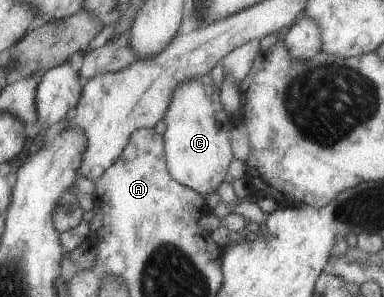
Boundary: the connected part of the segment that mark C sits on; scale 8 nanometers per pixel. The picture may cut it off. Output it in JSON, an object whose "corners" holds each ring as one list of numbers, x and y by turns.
{"corners":[[204,74,187,81,185,85,179,86,177,93,174,94,170,109,167,111,166,120,168,129,164,134,166,142,166,155,168,166,175,180,183,183,189,188,199,191,203,196,216,192,217,188,223,184,223,180,229,174,229,166,235,160,234,146,232,145,232,130,237,126,238,114,230,115,221,102,219,88,215,86,211,74]]}

